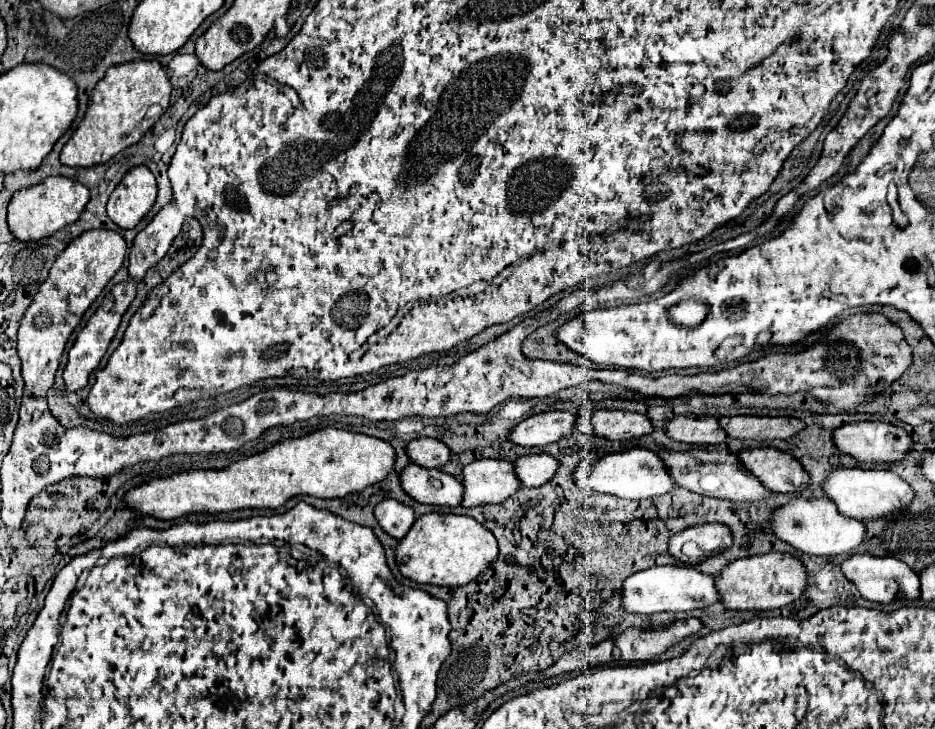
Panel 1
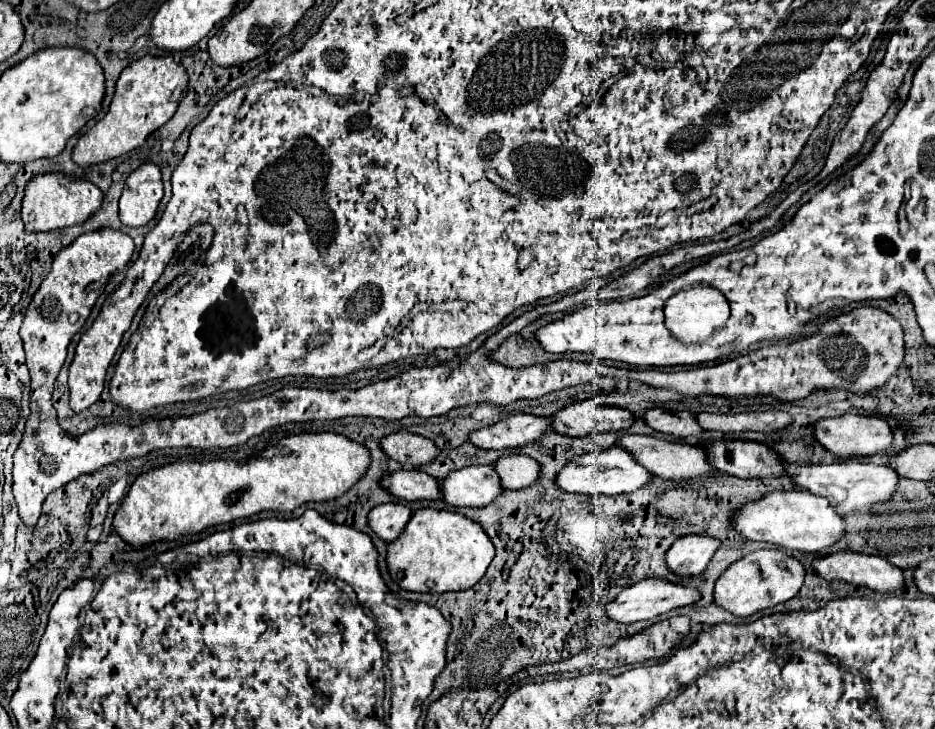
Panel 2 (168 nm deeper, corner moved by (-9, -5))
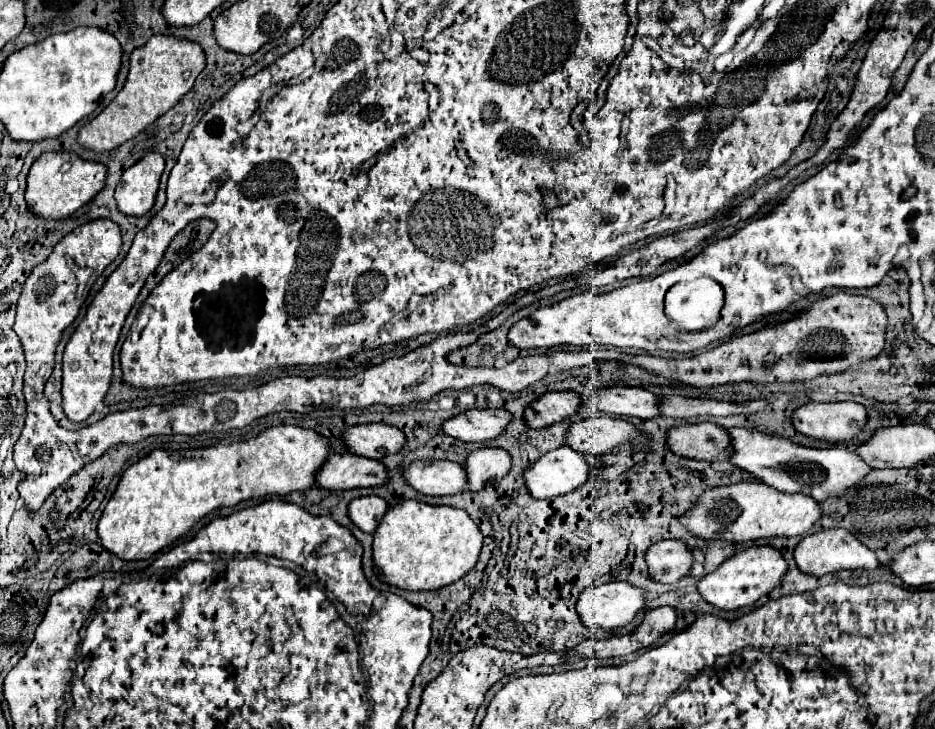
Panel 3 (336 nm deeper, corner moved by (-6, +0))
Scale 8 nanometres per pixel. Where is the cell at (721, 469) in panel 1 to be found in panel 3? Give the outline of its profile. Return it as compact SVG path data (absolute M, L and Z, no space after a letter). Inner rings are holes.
M597 416L579 422L571 422L565 434L565 444L581 454L605 454L623 442L645 442L645 436L637 428L613 416Z

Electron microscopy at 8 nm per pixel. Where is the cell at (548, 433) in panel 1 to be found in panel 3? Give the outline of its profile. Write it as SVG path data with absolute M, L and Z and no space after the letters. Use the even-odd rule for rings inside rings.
M465 410L441 424L443 434L463 442L485 442L505 432L511 414L507 410Z

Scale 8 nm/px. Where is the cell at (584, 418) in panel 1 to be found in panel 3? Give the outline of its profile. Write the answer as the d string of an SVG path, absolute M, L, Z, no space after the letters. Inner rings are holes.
M547 392L525 408L523 418L529 428L545 428L575 414L579 404L581 398L577 392Z

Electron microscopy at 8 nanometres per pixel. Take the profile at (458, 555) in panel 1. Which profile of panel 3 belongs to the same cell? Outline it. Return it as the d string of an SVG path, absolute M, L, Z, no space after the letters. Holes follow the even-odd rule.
M405 500L391 506L373 532L373 564L381 582L403 590L439 590L467 574L481 552L483 536L465 510Z

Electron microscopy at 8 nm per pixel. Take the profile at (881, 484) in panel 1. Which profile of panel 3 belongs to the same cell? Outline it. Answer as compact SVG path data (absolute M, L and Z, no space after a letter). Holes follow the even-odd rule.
M727 428L727 434L733 448L731 462L737 468L743 468L755 476L761 484L769 484L771 488L789 494L801 492L817 502L823 502L829 496L843 496L847 488L859 484L859 480L871 472L871 468L859 460L855 452L849 452L845 448L807 448L787 438L747 428Z

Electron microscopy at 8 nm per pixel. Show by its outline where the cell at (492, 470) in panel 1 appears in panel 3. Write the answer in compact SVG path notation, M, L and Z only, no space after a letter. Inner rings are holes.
M415 460L403 468L405 482L427 496L447 496L467 490L465 470L449 460Z

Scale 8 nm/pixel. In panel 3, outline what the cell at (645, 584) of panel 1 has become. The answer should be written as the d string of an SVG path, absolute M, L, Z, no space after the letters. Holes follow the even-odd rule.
M627 582L589 586L577 600L577 614L589 628L615 630L629 624L643 604L643 590Z

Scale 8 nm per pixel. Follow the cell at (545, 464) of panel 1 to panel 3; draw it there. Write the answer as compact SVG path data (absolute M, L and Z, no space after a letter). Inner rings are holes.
M479 448L465 458L469 490L477 492L491 480L501 480L511 468L511 456L501 448Z

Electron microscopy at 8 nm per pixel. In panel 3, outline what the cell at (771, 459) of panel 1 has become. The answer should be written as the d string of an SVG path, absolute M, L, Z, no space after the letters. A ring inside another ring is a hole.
M713 422L681 424L667 432L667 448L681 456L707 462L723 462L731 458L729 436L725 428Z

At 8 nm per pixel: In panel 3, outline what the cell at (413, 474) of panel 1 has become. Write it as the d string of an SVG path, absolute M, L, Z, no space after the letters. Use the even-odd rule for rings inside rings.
M331 454L317 470L315 486L337 492L349 488L371 488L383 484L385 480L387 470L377 460L355 454Z

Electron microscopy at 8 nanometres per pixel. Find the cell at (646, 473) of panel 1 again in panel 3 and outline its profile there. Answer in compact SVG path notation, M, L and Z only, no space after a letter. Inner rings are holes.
M561 446L539 456L535 464L525 470L523 480L529 494L535 500L543 500L573 492L589 478L593 468L603 466L591 466L585 456L567 446Z

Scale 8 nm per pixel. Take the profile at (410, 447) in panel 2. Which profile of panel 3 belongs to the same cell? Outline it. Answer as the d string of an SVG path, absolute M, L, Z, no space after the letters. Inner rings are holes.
M357 424L343 430L343 444L351 454L381 460L405 444L405 434L387 424Z

